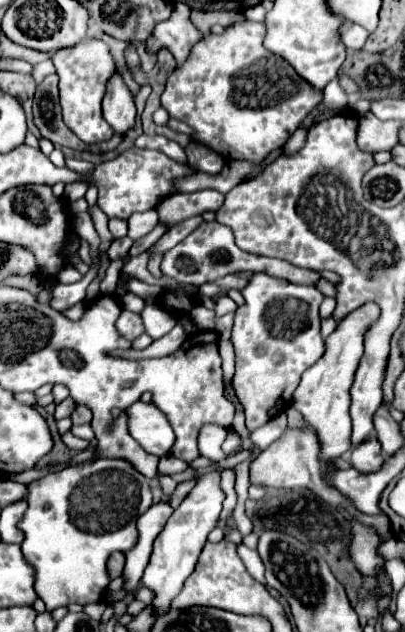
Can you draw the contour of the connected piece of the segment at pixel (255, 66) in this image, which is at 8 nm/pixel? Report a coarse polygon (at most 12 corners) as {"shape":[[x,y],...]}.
{"shape":[[253,21],[209,33],[161,107],[263,161],[323,101]]}

